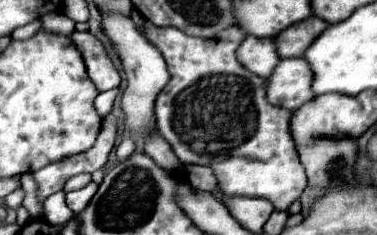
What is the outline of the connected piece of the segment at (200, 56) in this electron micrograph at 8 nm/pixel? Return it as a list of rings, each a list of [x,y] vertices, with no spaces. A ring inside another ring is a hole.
[[[148,20],[144,22],[144,26],[146,26],[146,36],[148,36],[148,40],[162,52],[162,56],[166,58],[166,64],[168,64],[168,68],[170,68],[170,74],[172,74],[170,84],[164,88],[164,92],[160,92],[160,96],[158,96],[158,100],[156,100],[156,118],[158,118],[158,130],[160,130],[160,134],[162,134],[164,140],[172,146],[172,150],[174,150],[174,154],[180,158],[180,162],[182,162],[182,164],[202,164],[202,166],[210,166],[212,172],[214,172],[214,176],[218,178],[218,186],[220,186],[220,190],[222,190],[224,196],[246,196],[246,198],[260,198],[260,196],[262,196],[262,198],[272,200],[272,202],[274,202],[274,208],[286,210],[294,200],[300,198],[300,194],[304,192],[304,188],[306,188],[306,184],[308,184],[308,178],[306,178],[304,166],[302,166],[302,162],[300,162],[300,158],[298,158],[298,152],[296,152],[296,148],[294,148],[294,142],[292,142],[292,138],[290,138],[290,134],[288,134],[288,118],[290,118],[290,112],[288,112],[288,110],[282,110],[282,108],[278,108],[278,106],[274,106],[274,104],[270,104],[270,102],[266,100],[266,78],[256,76],[254,72],[246,70],[246,68],[238,62],[238,58],[236,58],[236,50],[238,50],[238,46],[242,44],[242,40],[246,38],[246,32],[244,32],[242,28],[238,28],[238,26],[232,26],[232,28],[226,28],[226,32],[220,32],[218,38],[204,40],[204,38],[190,38],[190,36],[182,34],[178,28],[160,28],[160,26],[154,26],[154,24],[148,22]]]

